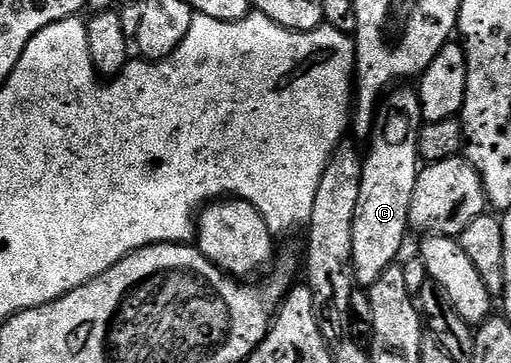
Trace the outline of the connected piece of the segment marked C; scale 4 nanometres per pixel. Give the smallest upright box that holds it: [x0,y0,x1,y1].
[351,86,422,290]

